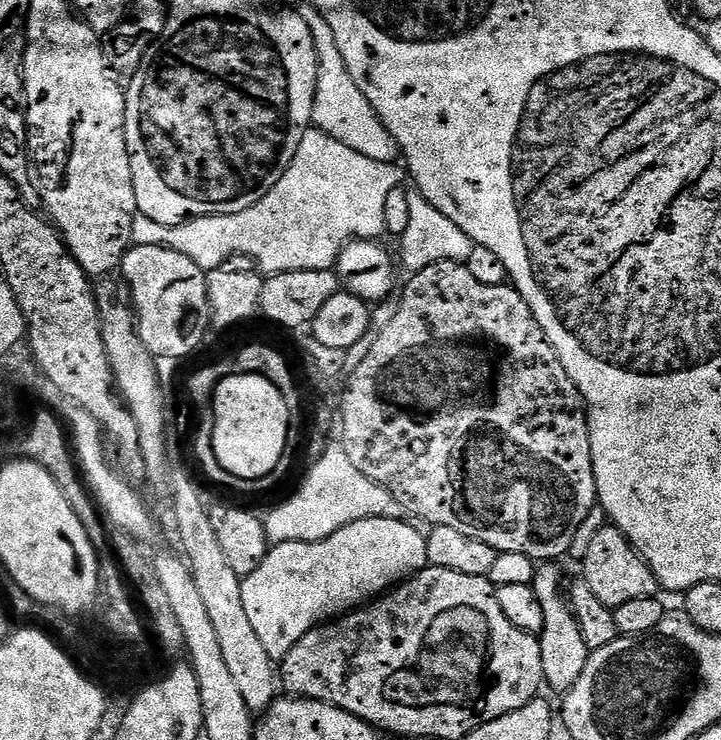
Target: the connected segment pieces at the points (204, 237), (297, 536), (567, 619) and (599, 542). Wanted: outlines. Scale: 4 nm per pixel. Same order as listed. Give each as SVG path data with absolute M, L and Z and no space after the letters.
M309 130L302 138L298 154L294 154L294 162L290 162L286 174L282 174L274 190L250 206L250 210L242 210L242 214L194 218L182 226L158 226L158 222L150 222L150 218L137 214L132 227L132 242L135 246L173 248L178 250L178 254L186 254L190 262L205 270L221 268L227 260L240 257L253 261L264 274L332 270L336 267L340 252L353 240L376 240L385 235L386 198L390 198L390 190L402 184L396 167L395 163L387 160L366 158L366 154L358 154L358 150L342 146L342 142L334 142L334 138L324 132Z
M330 446L322 458L311 461L308 473L300 484L300 489L285 504L280 504L264 520L264 529L269 541L281 544L287 540L314 542L334 534L342 526L350 526L366 518L405 519L402 502L390 494L378 482L370 482L342 446Z
M552 562L539 565L532 585L545 614L544 628L538 636L542 650L545 683L548 686L551 685L558 692L565 692L571 689L578 678L582 676L590 649L585 644L580 624L576 620L565 589L564 592L562 590L562 576L556 567L558 566Z
M605 526L598 530L590 543L582 568L582 578L588 583L590 590L594 590L594 598L613 610L626 602L634 602L634 598L650 598L661 591L652 567L641 558L622 529L615 526Z

